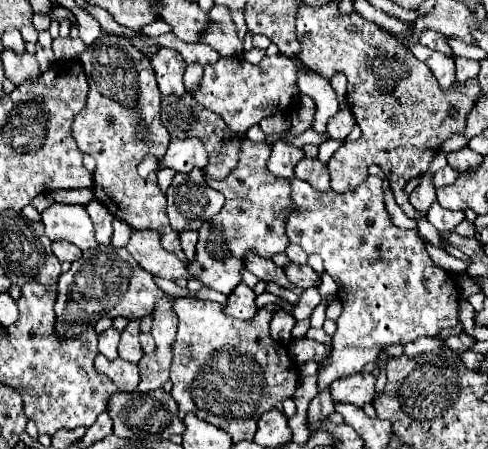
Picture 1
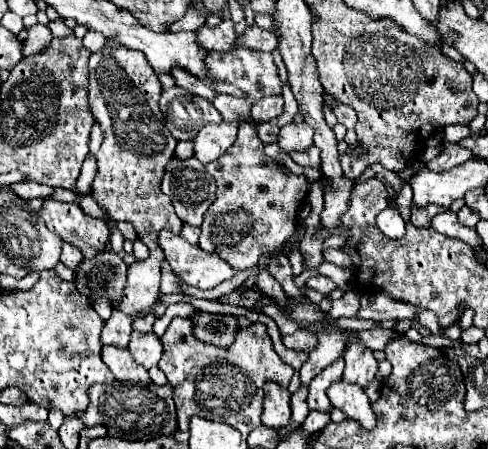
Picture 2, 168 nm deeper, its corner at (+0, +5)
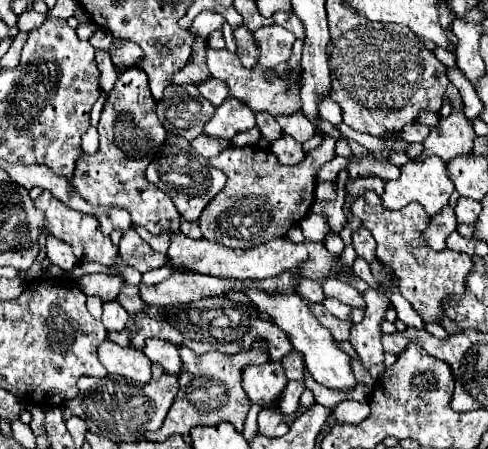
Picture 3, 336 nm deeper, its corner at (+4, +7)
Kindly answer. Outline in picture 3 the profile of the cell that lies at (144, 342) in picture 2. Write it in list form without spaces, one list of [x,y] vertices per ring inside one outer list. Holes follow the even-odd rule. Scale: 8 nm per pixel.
[[[150,338],[146,340],[146,346],[142,352],[150,358],[150,362],[160,362],[164,372],[170,372],[176,376],[182,372],[182,360],[178,356],[178,346],[170,344],[168,340]]]

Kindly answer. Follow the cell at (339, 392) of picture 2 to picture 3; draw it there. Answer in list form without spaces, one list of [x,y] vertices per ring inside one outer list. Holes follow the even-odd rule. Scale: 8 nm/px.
[[[236,288],[236,290],[244,292],[260,312],[268,314],[272,324],[276,324],[282,332],[286,332],[288,340],[292,342],[292,348],[304,356],[306,368],[308,368],[310,376],[318,384],[322,384],[326,388],[336,388],[336,390],[350,390],[350,388],[354,388],[356,380],[354,380],[354,374],[352,374],[350,356],[344,350],[338,348],[338,344],[336,344],[334,336],[330,334],[330,330],[324,328],[316,320],[312,310],[306,306],[306,302],[298,294],[270,296],[270,294],[262,292],[260,288]]]

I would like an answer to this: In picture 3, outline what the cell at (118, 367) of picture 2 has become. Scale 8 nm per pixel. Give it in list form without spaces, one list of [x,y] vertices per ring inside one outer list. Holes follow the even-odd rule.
[[[106,340],[98,348],[98,356],[100,356],[102,366],[108,370],[108,374],[120,374],[136,382],[146,382],[152,378],[150,360],[146,360],[144,352],[132,346],[118,346]]]

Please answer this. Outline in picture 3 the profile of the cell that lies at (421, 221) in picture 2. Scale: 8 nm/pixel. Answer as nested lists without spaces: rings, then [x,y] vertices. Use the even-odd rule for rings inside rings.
[[[446,206],[440,214],[434,214],[430,218],[430,224],[426,228],[426,242],[432,250],[446,250],[446,236],[456,230],[456,216],[450,206]]]

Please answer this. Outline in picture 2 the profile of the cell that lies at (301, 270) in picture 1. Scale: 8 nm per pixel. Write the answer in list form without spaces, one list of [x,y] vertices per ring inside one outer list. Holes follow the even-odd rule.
[[[322,274],[308,278],[308,280],[306,280],[306,286],[312,288],[312,290],[318,290],[318,292],[322,292],[322,294],[330,294],[330,292],[336,288],[336,284],[334,284],[330,278],[322,276]]]

